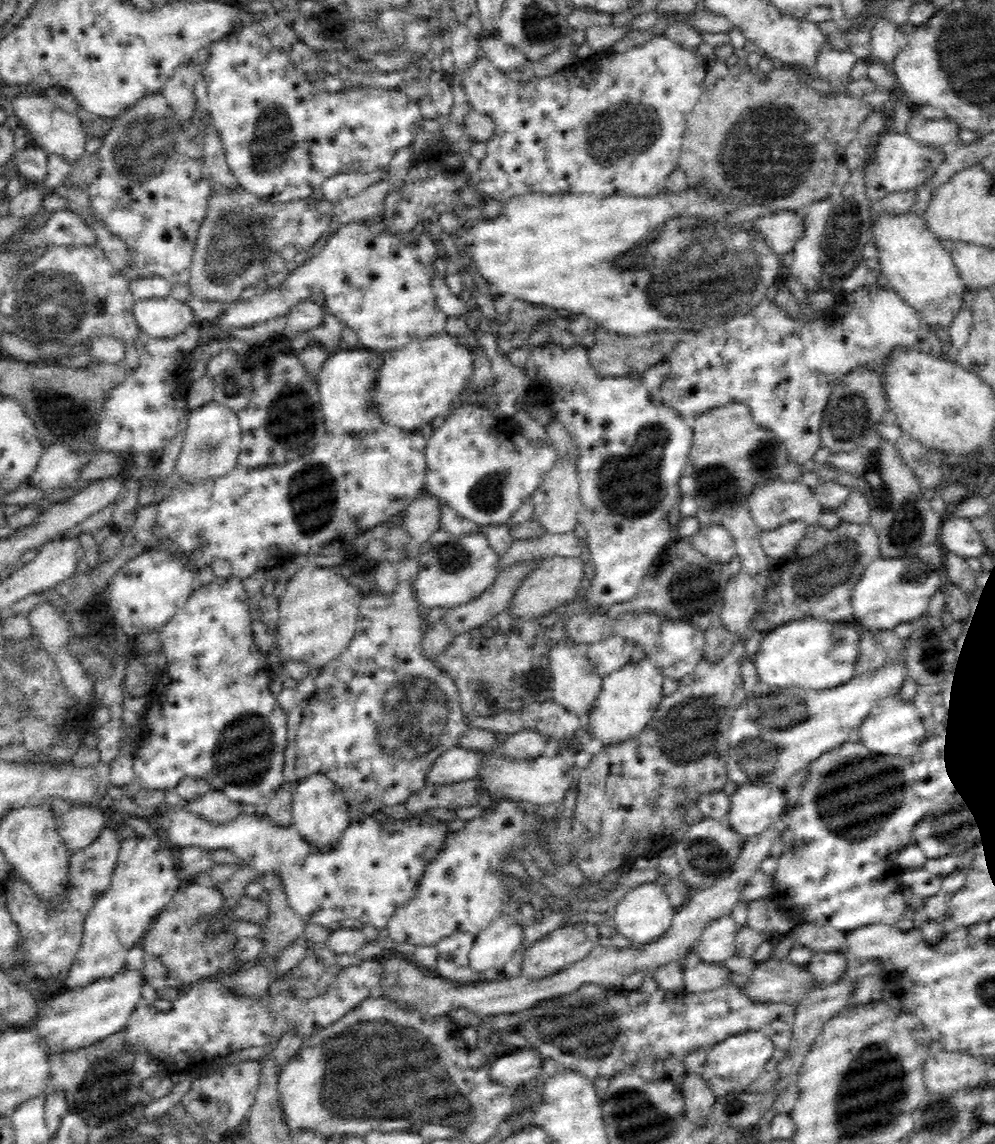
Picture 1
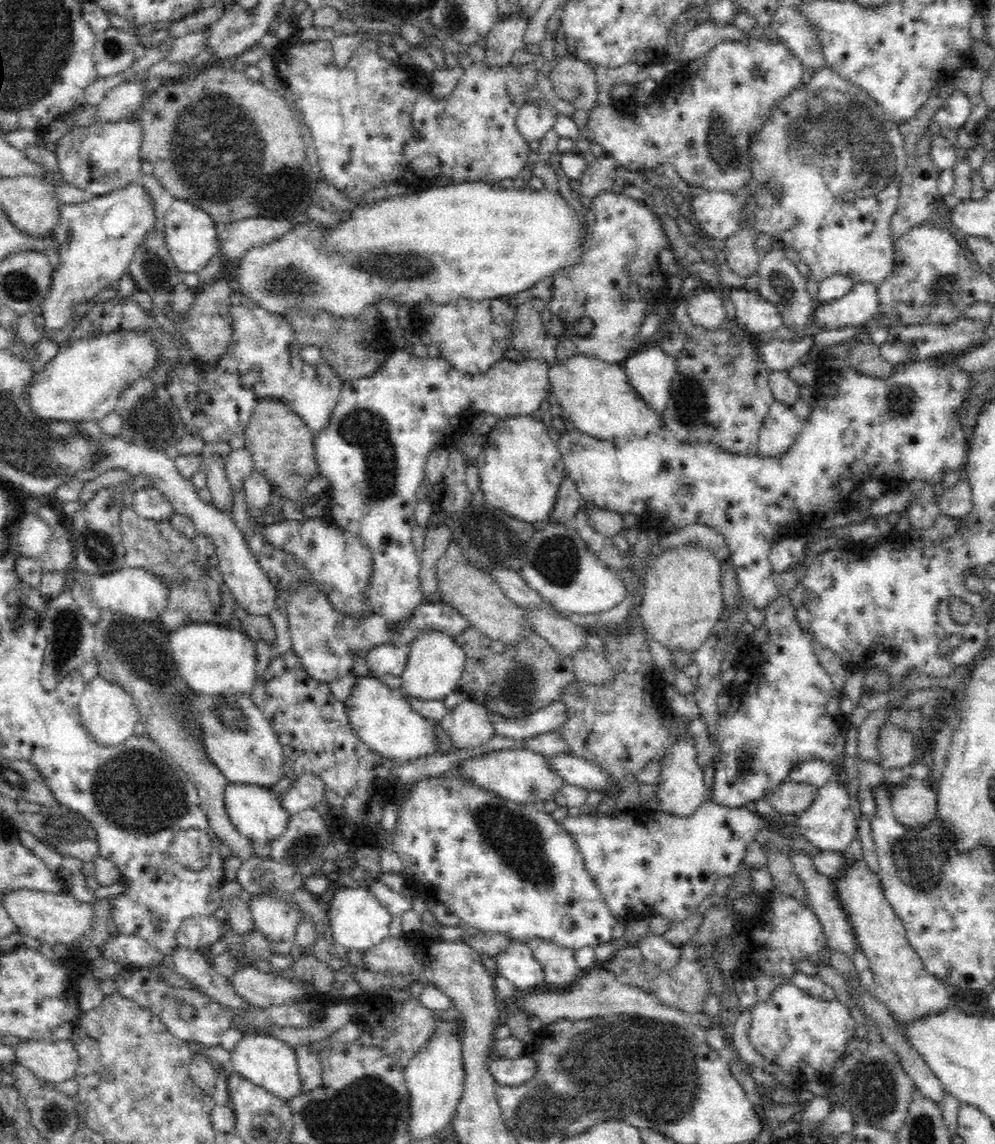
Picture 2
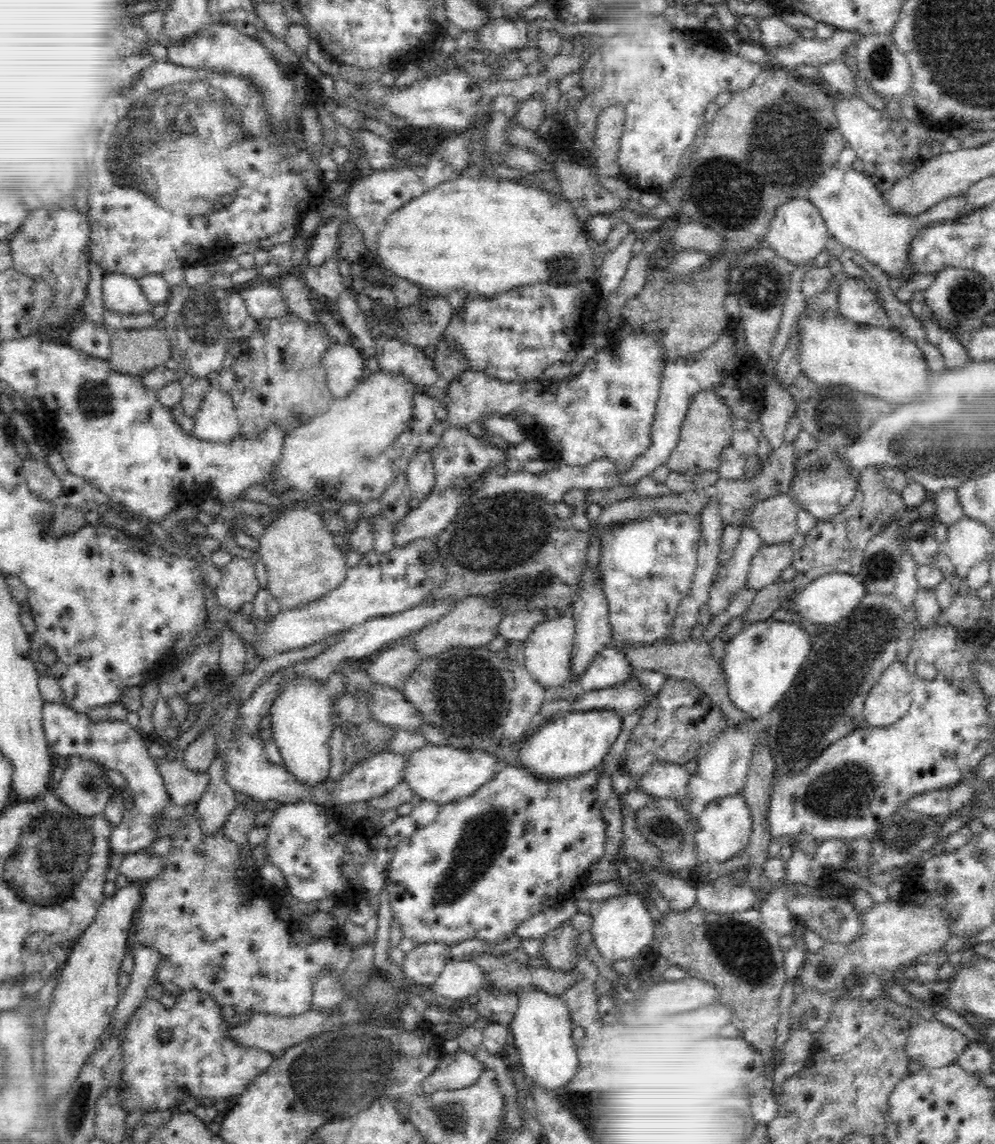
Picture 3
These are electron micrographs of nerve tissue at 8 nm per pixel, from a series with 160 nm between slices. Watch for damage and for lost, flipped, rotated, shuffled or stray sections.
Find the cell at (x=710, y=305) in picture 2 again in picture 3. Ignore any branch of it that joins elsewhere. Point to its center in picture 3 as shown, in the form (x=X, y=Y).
(x=262, y=301)

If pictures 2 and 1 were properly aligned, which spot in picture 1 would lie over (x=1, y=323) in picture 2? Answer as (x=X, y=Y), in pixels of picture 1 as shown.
(x=993, y=323)

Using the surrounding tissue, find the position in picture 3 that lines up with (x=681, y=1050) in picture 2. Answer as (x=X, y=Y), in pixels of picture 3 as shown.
(x=313, y=1050)

